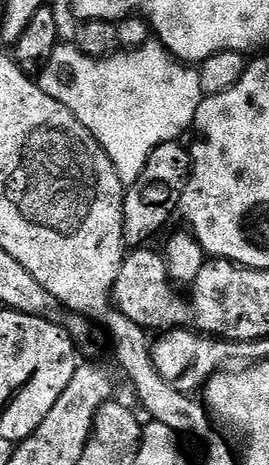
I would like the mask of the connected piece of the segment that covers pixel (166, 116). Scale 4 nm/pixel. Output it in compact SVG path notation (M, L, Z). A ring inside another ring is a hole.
M159 40L145 41L129 49L128 53L112 53L107 57L87 56L73 43L57 45L41 69L38 83L44 93L55 101L62 102L71 110L104 152L111 158L115 172L124 187L132 187L141 177L142 170L149 162L150 154L158 146L179 141L182 134L193 129L198 110L204 101L202 80L199 71L179 61Z

